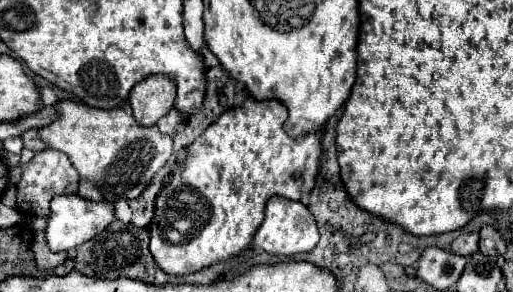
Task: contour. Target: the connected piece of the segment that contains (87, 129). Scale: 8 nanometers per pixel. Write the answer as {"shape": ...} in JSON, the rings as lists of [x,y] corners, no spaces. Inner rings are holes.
{"shape":[[[63,100],[55,106],[59,110],[59,118],[41,128],[39,136],[49,144],[49,148],[65,152],[77,168],[79,176],[99,182],[99,190],[103,190],[103,198],[107,202],[137,198],[171,156],[171,136],[161,134],[155,124],[137,124],[127,102],[109,110],[91,108],[73,100]]]}

